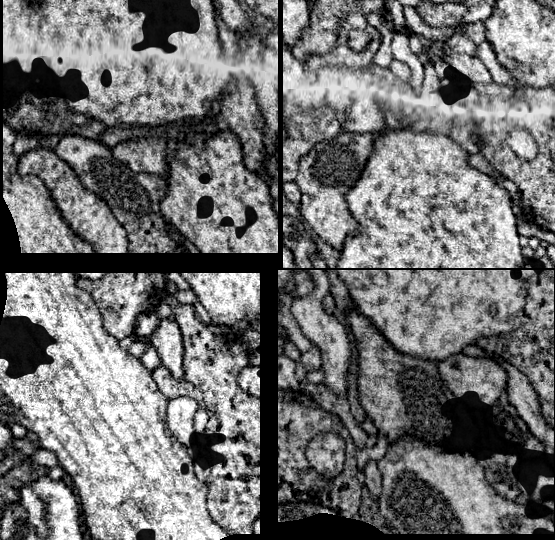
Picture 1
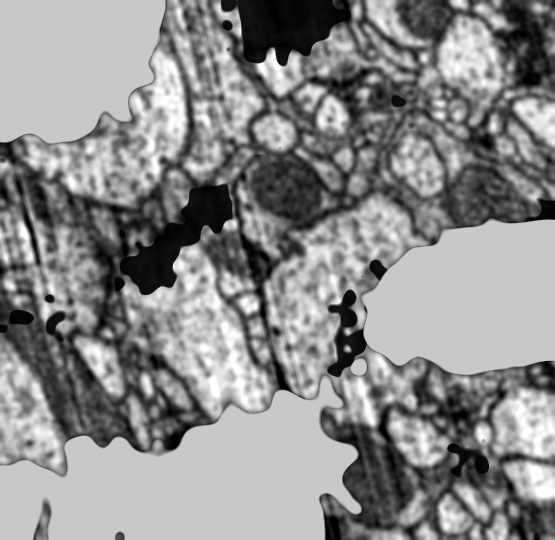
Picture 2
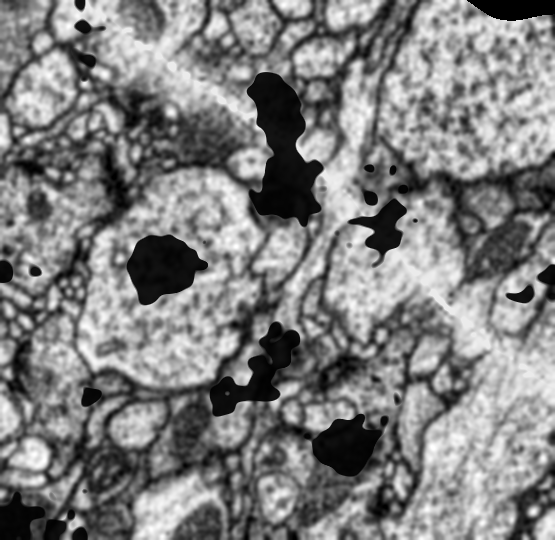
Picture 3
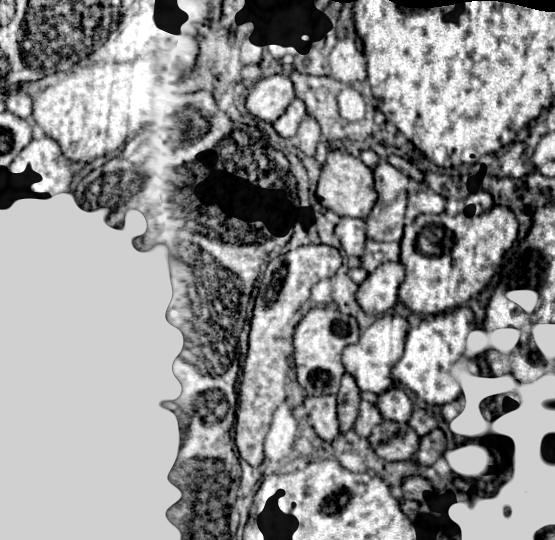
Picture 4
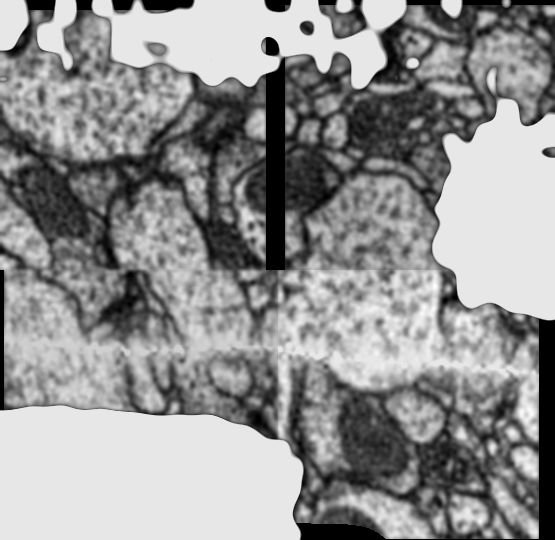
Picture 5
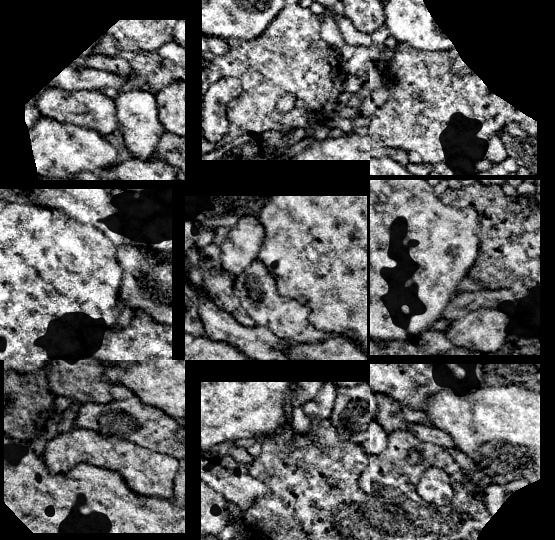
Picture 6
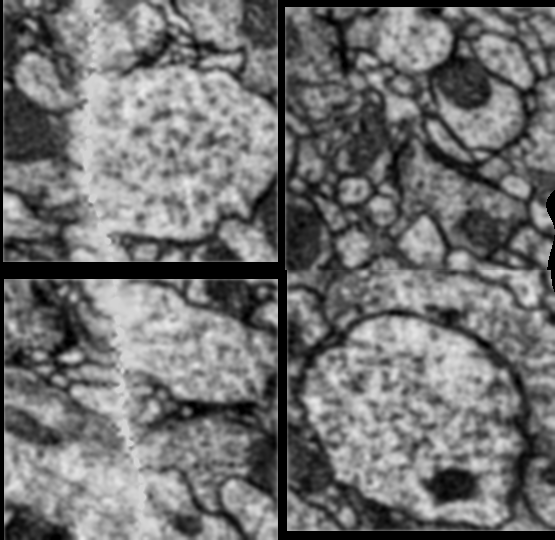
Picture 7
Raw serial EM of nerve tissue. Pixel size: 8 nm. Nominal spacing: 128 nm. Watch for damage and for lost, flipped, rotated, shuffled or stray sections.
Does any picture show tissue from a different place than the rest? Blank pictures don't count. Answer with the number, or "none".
4

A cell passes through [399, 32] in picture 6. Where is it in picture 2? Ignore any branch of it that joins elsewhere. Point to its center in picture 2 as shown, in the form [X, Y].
[542, 117]

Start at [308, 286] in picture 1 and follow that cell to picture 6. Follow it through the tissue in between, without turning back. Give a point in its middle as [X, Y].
[322, 408]

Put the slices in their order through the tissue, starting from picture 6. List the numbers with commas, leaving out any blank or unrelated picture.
6, 3, 1, 5, 7, 2

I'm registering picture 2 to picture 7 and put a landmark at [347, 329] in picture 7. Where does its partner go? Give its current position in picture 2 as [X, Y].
[168, 142]

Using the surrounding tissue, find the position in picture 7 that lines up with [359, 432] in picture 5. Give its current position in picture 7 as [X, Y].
[34, 149]

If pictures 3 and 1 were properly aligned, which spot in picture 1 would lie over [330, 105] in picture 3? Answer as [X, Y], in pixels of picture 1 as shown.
[258, 37]

